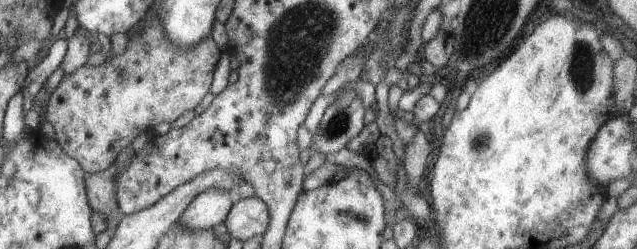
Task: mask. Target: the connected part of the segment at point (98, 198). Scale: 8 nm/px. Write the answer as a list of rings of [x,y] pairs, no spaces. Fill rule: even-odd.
[[[127,145],[119,153],[115,164],[110,165],[104,172],[86,173],[84,179],[92,211],[102,213],[110,228],[115,228],[123,216],[116,201],[116,176],[135,154],[131,145]]]

